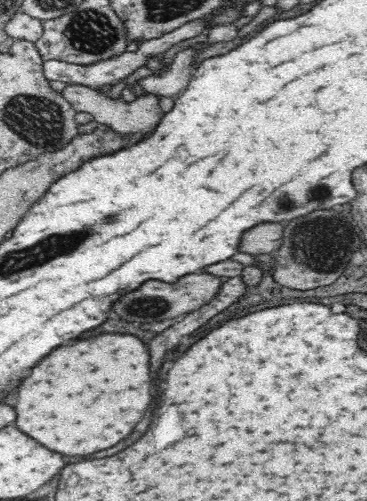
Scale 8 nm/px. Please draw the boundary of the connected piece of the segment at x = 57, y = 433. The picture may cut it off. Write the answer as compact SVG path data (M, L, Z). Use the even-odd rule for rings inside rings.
M105 333L55 349L31 371L17 393L17 427L61 455L91 455L125 439L151 399L151 365L145 343L135 335Z

